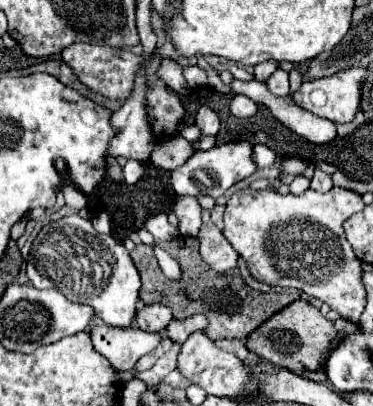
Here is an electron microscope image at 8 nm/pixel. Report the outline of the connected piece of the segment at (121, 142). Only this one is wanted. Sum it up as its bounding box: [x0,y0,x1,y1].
[106,71,154,161]

